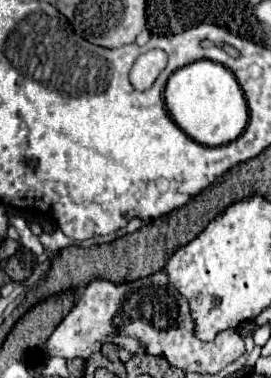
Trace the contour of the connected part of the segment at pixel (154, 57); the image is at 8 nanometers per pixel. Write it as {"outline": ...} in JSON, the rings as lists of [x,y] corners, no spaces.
{"outline":[[[150,50],[142,58],[134,62],[134,68],[130,70],[130,82],[136,90],[148,90],[158,74],[166,68],[166,52],[162,50]]]}

